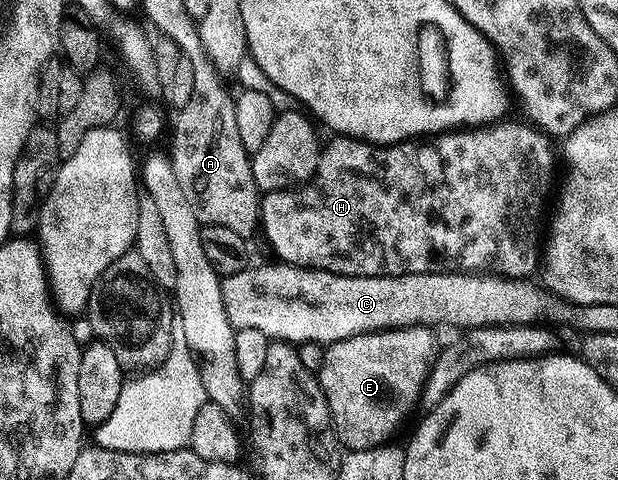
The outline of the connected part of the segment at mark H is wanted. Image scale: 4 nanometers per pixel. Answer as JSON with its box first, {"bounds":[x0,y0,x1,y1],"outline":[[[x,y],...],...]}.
{"bounds":[259,122,555,280],"outline":[[[496,122],[490,126],[471,126],[466,130],[452,130],[436,134],[418,142],[401,144],[370,144],[355,140],[352,136],[336,135],[322,145],[317,170],[314,176],[302,186],[283,188],[280,192],[269,192],[259,205],[261,236],[267,239],[278,259],[284,264],[296,264],[298,268],[316,268],[338,276],[404,276],[412,272],[474,272],[511,276],[515,280],[530,277],[531,271],[541,264],[541,232],[539,223],[543,220],[543,203],[551,192],[551,179],[555,176],[555,156],[551,153],[552,141],[546,132],[525,124]]]}

